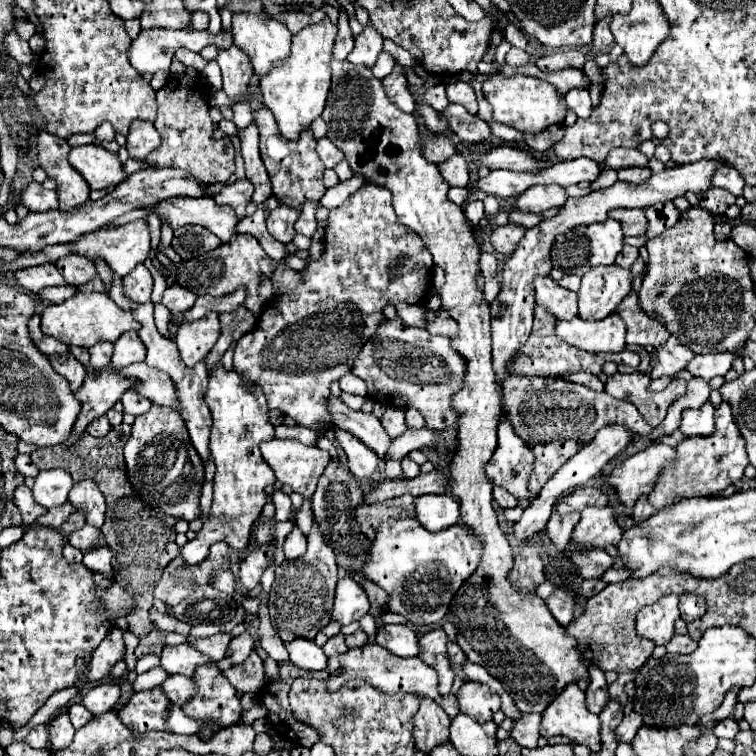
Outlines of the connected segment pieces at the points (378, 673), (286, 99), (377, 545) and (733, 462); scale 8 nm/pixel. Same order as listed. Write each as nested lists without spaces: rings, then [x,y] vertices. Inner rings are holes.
[[[372,644],[372,646],[360,646],[360,648],[354,648],[354,650],[348,650],[346,654],[340,654],[340,656],[332,656],[328,658],[328,666],[326,670],[322,672],[308,672],[308,670],[300,670],[298,666],[290,664],[290,662],[284,662],[280,664],[280,678],[282,682],[290,684],[294,678],[300,678],[300,676],[312,676],[312,678],[328,678],[330,674],[330,682],[328,682],[328,688],[334,690],[338,688],[344,680],[348,678],[364,678],[366,682],[370,682],[372,686],[384,690],[384,692],[412,692],[412,694],[418,694],[418,696],[428,696],[432,700],[436,700],[440,706],[444,706],[446,714],[450,718],[454,718],[460,710],[458,710],[458,700],[454,694],[448,694],[448,696],[442,696],[438,692],[438,674],[434,672],[434,668],[428,668],[428,664],[424,664],[418,656],[412,656],[412,658],[398,658],[394,656],[392,652],[388,652],[386,648],[378,646],[378,644]],[[338,670],[342,670],[342,674],[338,676]]]
[[[328,16],[318,24],[302,28],[296,36],[292,36],[290,56],[286,60],[276,62],[268,76],[260,78],[264,104],[272,110],[282,136],[288,140],[298,140],[300,132],[308,128],[310,122],[318,118],[324,110],[326,96],[330,90],[330,58],[336,34],[338,28],[330,22]]]
[[[414,518],[390,520],[380,526],[376,540],[372,542],[372,554],[364,564],[366,578],[390,594],[390,612],[408,616],[408,620],[416,626],[438,624],[448,612],[448,596],[454,596],[460,584],[480,564],[482,540],[460,524],[440,532],[422,528],[422,524]]]
[[[722,402],[716,408],[716,430],[712,436],[706,438],[688,438],[682,444],[676,446],[678,460],[676,466],[664,470],[664,474],[658,478],[656,488],[650,492],[648,500],[658,510],[662,506],[668,506],[670,502],[678,502],[682,498],[692,496],[712,496],[730,484],[736,484],[744,476],[744,468],[748,466],[748,456],[744,448],[742,434],[738,432],[738,426],[734,424],[730,404]]]

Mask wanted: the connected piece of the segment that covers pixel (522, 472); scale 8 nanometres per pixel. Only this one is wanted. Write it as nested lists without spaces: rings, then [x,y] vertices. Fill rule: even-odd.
[[[502,404],[498,422],[498,448],[486,466],[486,474],[496,486],[506,488],[518,500],[532,500],[534,494],[530,492],[530,488],[526,488],[532,470],[534,452],[520,436],[516,436]]]

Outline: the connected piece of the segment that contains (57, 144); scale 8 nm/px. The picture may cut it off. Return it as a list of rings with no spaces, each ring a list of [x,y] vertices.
[[[44,130],[38,134],[38,160],[40,166],[48,172],[48,176],[54,178],[58,184],[58,200],[62,212],[78,208],[88,200],[90,194],[86,180],[70,166],[66,158],[68,152],[70,146],[60,136],[54,136]]]

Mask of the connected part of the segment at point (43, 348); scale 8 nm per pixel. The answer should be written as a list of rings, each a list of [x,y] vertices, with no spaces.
[[[34,314],[32,320],[28,322],[28,330],[30,330],[30,338],[32,342],[38,346],[40,352],[44,354],[62,354],[62,352],[68,352],[70,348],[66,344],[60,344],[58,340],[54,340],[52,336],[46,336],[42,330],[40,330],[40,314]]]

